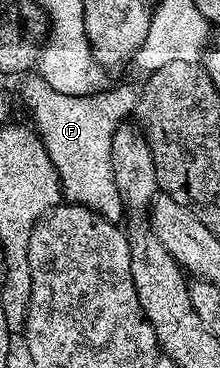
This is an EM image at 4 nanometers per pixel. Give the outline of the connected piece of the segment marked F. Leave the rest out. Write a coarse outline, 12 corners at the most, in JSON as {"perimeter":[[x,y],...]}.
{"perimeter":[[38,73],[22,99],[63,198],[119,224],[113,137],[143,84],[92,95]]}

